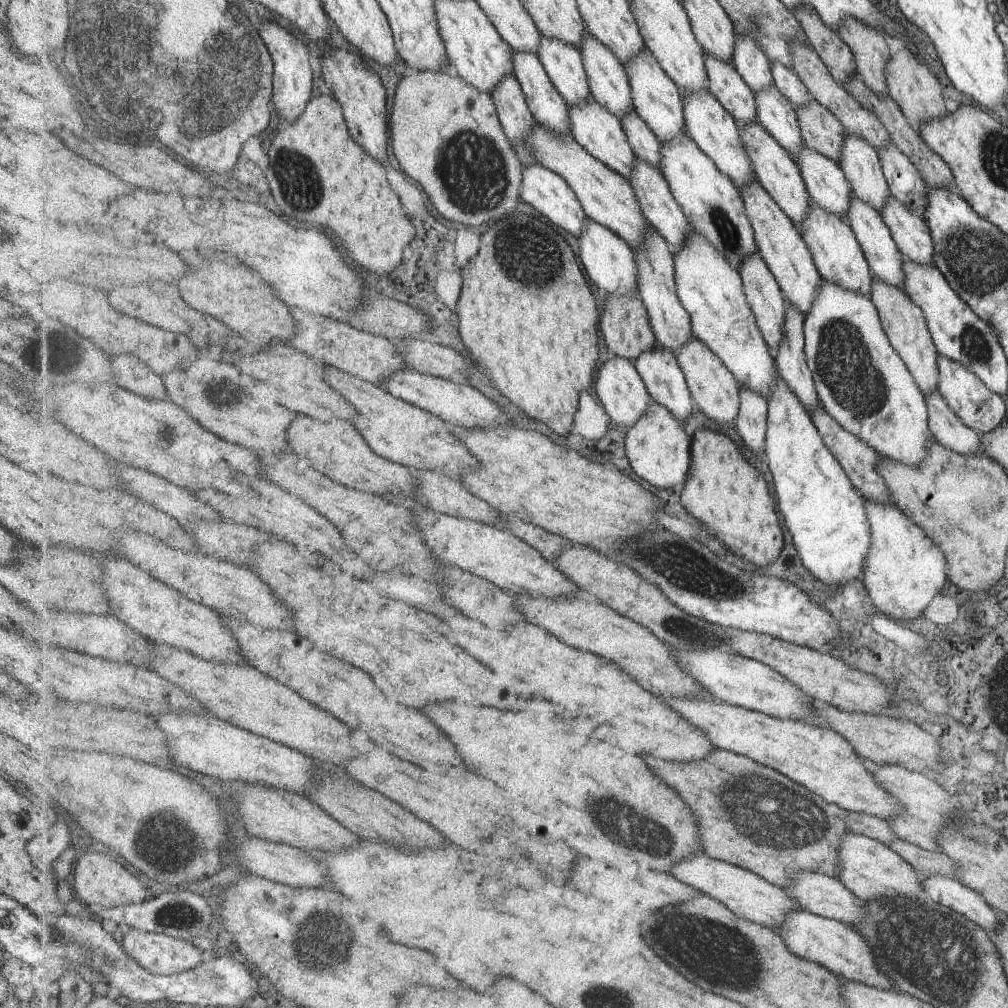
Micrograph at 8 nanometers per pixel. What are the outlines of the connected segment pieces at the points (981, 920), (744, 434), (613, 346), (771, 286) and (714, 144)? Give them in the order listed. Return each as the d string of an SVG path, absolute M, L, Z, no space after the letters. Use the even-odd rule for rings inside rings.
M922 875L921 879L924 880L923 890L921 895L923 899L931 900L933 903L939 903L943 907L951 908L951 910L966 917L969 921L978 924L983 930L995 931L995 928L999 928L1001 924L1003 914L1000 914L995 909L991 908L984 898L981 898L981 894L977 894L974 890L963 886L956 879L950 879L942 876L929 876L926 878Z
M741 386L741 409L736 421L738 433L755 454L766 452L769 403L765 396Z
M639 291L633 296L609 294L604 300L603 312L600 315L600 328L603 330L604 342L609 353L623 356L633 362L636 362L643 352L656 348L658 345L658 337L651 326L647 306L640 297Z
M757 250L757 254L745 258L741 270L739 270L742 281L744 284L744 290L746 292L747 300L755 312L755 318L758 321L759 328L763 332L763 336L770 345L772 351L777 352L780 347L780 343L783 342L783 336L785 336L785 324L787 322L787 305L786 296L783 294L782 288L779 286L778 280L775 278L773 272L765 258L761 256L761 252Z
M703 90L703 92L685 92L682 93L683 110L685 110L685 124L687 125L687 134L695 140L699 148L711 157L717 168L729 176L733 182L737 182L741 186L751 184L756 180L755 170L753 170L753 162L749 158L749 154L745 152L741 135L739 134L738 123L731 116L730 112L719 102L719 99L712 94L711 90Z

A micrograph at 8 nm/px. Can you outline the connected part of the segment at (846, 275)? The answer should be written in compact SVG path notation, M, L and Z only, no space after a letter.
M812 201L807 218L801 224L800 232L803 240L806 240L807 246L811 249L817 268L824 280L839 284L851 292L871 297L875 274L849 222L839 216L829 214L817 202Z

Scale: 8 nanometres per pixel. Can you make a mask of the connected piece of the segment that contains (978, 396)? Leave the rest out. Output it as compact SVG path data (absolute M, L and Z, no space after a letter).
M938 356L938 384L936 389L946 400L949 408L959 417L959 420L970 429L979 430L979 432L989 432L993 430L1001 422L1003 414L1005 414L1005 406L1003 400L999 398L999 394L991 392L986 385L970 368L965 368L959 362L953 362L945 356Z

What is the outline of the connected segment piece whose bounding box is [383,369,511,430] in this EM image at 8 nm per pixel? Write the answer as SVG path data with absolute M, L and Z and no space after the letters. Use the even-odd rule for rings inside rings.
M413 369L398 372L389 380L385 380L383 387L391 394L423 408L443 420L448 421L455 429L495 428L502 424L510 424L510 414L505 414L503 408L485 394L470 385L459 384L449 379L435 375L421 374Z

